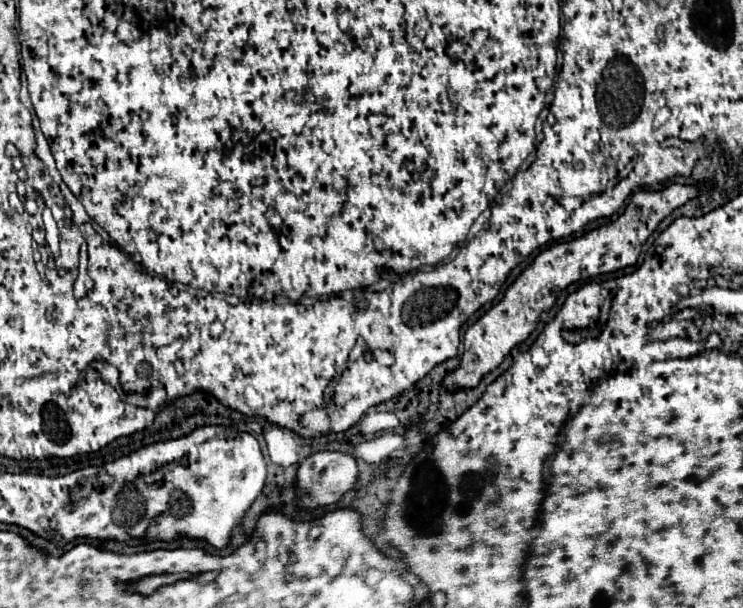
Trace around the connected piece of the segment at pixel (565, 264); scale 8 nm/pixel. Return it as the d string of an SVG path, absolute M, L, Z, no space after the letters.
M670 185L662 191L638 191L632 195L624 213L616 221L598 227L594 231L588 231L578 239L562 241L542 251L534 259L534 263L526 267L522 275L510 285L502 301L494 305L490 311L486 311L474 325L466 329L462 363L456 371L452 371L444 379L444 387L448 391L460 387L464 389L476 387L484 375L488 375L492 369L496 369L502 363L502 359L510 353L514 345L522 343L536 329L538 317L556 303L556 297L560 295L562 289L566 289L570 283L634 265L640 257L642 245L656 231L656 225L666 215L670 215L676 207L684 205L688 199L696 195L698 195L698 187L688 187L688 185Z

